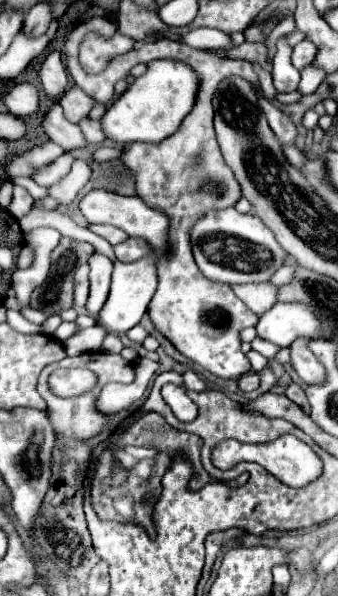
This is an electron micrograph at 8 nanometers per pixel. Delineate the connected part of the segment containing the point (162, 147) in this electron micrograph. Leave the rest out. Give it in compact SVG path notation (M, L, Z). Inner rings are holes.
M90 18L88 22L78 24L64 42L64 57L67 71L73 81L80 86L86 94L97 101L108 103L112 100L114 84L124 78L136 64L152 62L152 60L178 60L186 62L198 74L198 102L194 110L182 120L182 126L176 134L162 140L160 144L132 144L122 150L118 160L134 174L136 180L136 196L142 198L148 206L162 210L170 218L170 254L158 258L158 290L150 302L148 316L154 328L168 338L174 348L184 354L188 360L200 364L204 370L212 372L218 378L240 378L244 372L250 370L248 358L240 350L238 330L246 326L256 326L258 316L248 310L248 306L232 292L230 286L218 284L208 280L196 266L190 250L190 224L200 218L210 208L228 208L234 206L236 200L242 196L240 186L236 182L232 186L232 170L226 166L222 152L216 142L216 134L212 128L212 96L218 88L218 82L230 74L242 76L252 86L258 86L256 74L250 62L244 60L222 60L214 54L206 54L204 50L190 48L186 44L162 38L156 42L144 44L138 52L124 54L114 58L102 74L90 76L82 69L79 63L79 46L86 32L100 32L100 20L108 18Z

